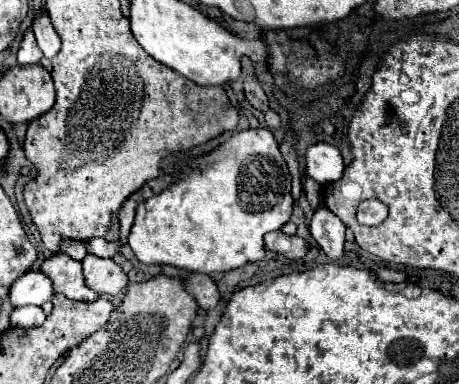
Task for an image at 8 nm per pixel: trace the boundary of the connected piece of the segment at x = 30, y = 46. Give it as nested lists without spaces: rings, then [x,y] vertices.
[[[26,29],[22,43],[18,47],[18,63],[20,65],[36,65],[36,63],[40,63],[40,59],[42,59],[42,51],[36,45],[34,33],[32,33],[32,29]]]

